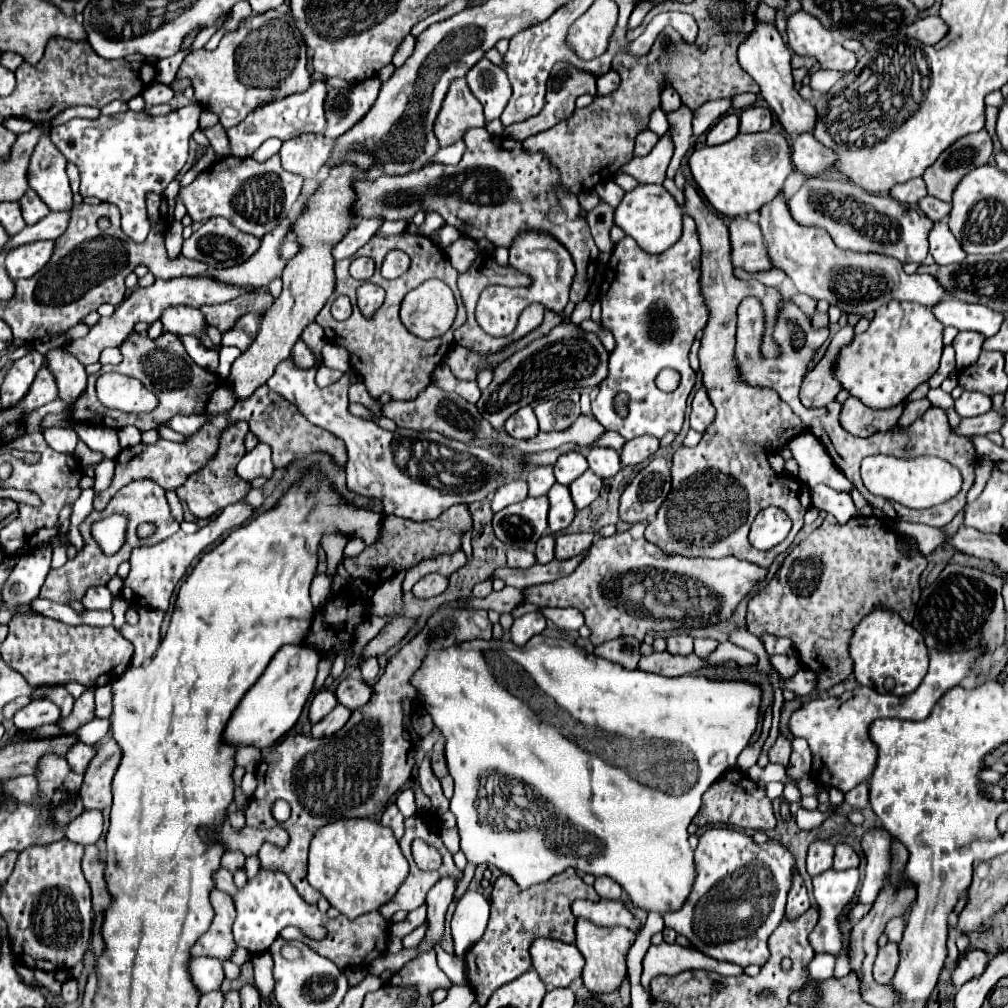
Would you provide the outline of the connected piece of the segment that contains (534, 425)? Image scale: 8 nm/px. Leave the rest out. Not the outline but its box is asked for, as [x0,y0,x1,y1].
[506,406,540,440]

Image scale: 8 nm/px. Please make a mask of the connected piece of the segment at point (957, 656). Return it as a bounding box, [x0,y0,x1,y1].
[790,646,984,792]

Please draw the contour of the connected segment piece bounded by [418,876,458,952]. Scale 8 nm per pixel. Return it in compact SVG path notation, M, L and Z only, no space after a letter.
M444 876L428 892L428 898L426 898L426 904L428 904L428 918L426 918L428 920L428 932L418 946L420 952L432 950L432 946L440 942L440 936L444 934L444 914L446 914L450 902L452 902L452 898L454 898L456 884L458 884L456 878Z

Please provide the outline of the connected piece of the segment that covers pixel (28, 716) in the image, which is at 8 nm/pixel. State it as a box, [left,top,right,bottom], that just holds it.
[14,700,60,730]

